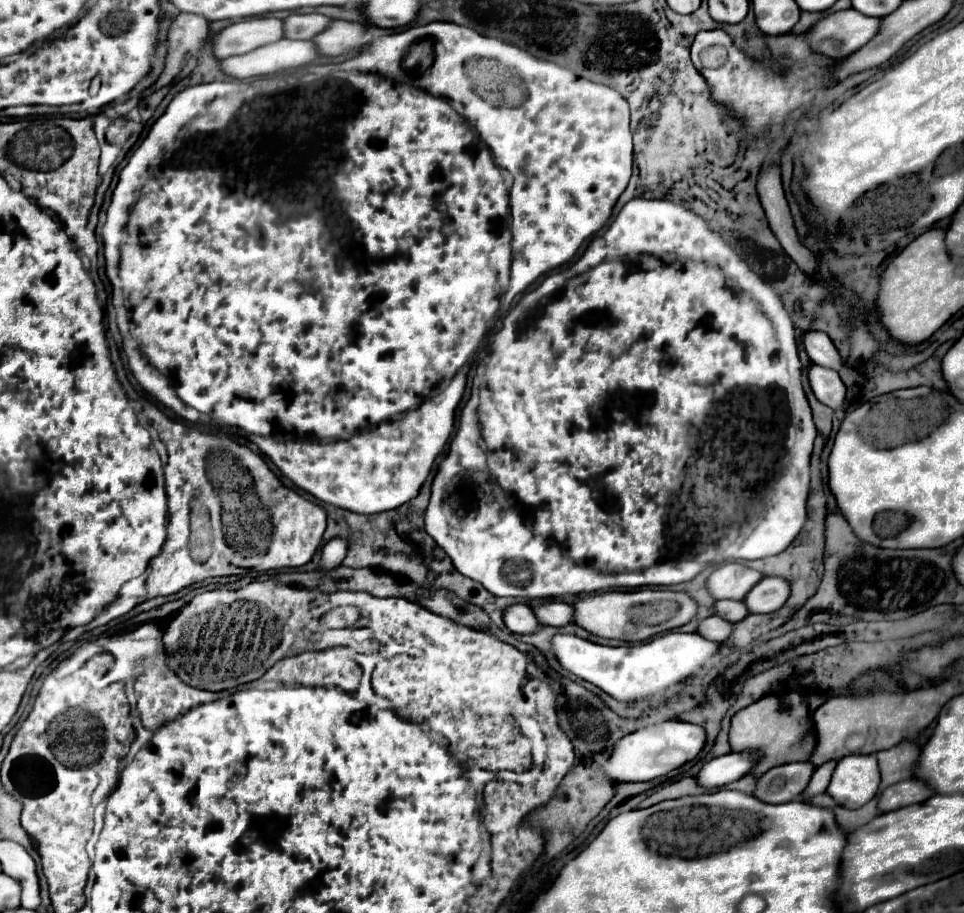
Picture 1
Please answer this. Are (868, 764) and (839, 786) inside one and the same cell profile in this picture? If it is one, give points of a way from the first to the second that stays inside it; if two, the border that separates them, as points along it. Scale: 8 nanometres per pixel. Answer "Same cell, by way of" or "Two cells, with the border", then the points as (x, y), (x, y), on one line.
Same cell, by way of (849, 765), (837, 785)

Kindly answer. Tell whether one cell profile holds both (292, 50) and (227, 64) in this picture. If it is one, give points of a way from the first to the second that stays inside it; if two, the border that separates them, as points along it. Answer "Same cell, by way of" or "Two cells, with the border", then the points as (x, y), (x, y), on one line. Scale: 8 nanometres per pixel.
Same cell, by way of (259, 62)

